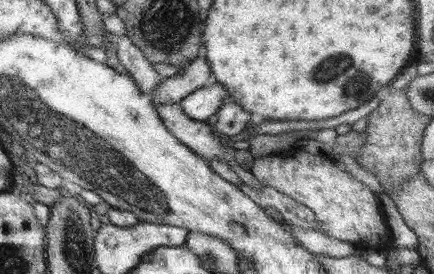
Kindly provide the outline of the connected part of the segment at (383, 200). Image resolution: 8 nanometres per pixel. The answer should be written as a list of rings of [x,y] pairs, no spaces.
[[[385,192],[378,194],[378,200],[392,235],[391,246],[416,249],[418,246],[418,235],[405,223],[396,203]]]

